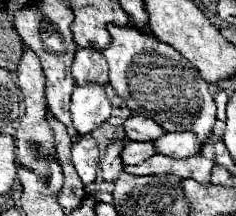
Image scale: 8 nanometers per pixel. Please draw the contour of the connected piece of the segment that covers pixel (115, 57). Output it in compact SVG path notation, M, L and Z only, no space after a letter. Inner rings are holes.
M110 23L108 31L112 35L112 43L106 47L106 61L110 65L110 85L114 87L116 95L124 99L126 107L136 115L154 119L166 131L192 131L200 137L200 141L208 143L212 125L216 121L216 105L214 97L210 95L210 85L198 75L196 67L186 57L182 57L172 45L162 43L152 33L144 33L134 25L118 27Z

